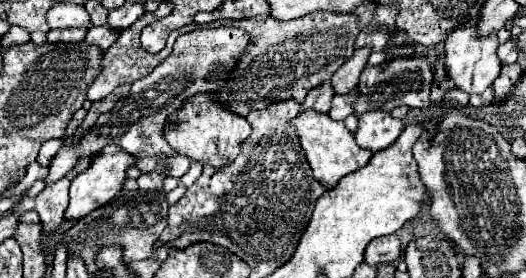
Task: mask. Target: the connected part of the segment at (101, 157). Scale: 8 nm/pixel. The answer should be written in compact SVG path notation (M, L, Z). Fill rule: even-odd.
M105 146L99 154L93 154L91 156L91 162L87 166L85 172L77 174L73 180L71 180L71 188L69 188L69 206L65 210L65 220L77 220L77 218L83 218L87 216L89 212L93 212L95 208L107 204L119 190L121 190L121 184L125 180L125 170L127 166L131 166L135 160L129 152L121 150L121 146Z

